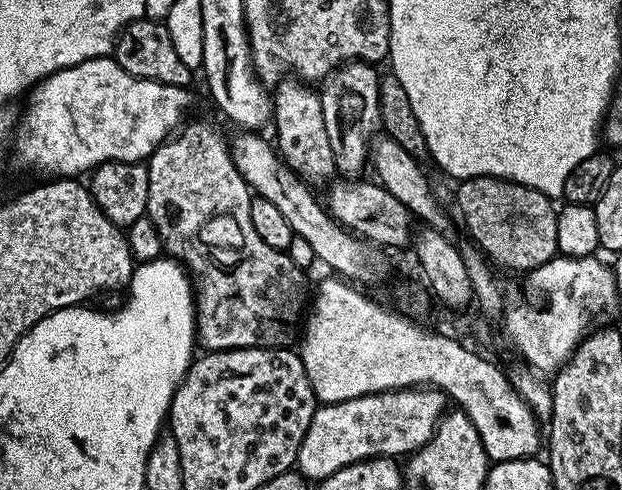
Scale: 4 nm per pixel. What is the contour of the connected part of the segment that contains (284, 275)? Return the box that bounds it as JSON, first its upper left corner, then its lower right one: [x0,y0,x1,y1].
[146,121,309,351]

